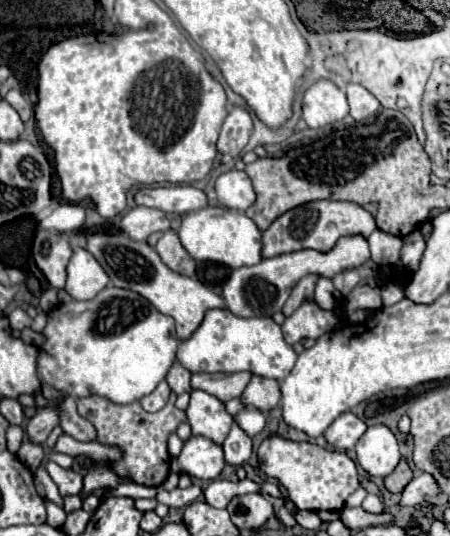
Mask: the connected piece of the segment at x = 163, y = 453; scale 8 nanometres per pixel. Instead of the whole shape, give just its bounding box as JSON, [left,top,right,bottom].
[77,393,187,487]

